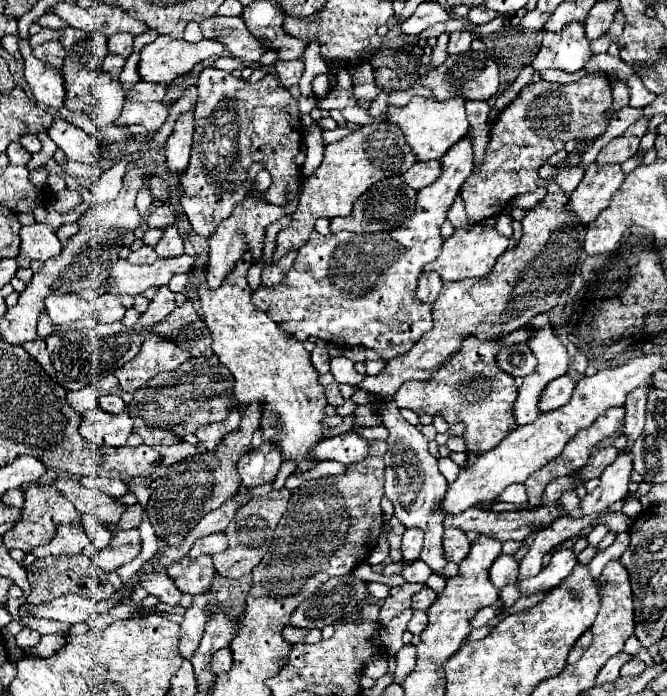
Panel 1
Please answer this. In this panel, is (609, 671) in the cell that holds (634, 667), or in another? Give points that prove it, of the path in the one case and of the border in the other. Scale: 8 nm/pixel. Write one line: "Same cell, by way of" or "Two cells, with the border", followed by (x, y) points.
Two cells, with the border (619, 677), (621, 667), (623, 665), (626, 665), (626, 662), (629, 662), (632, 657)

